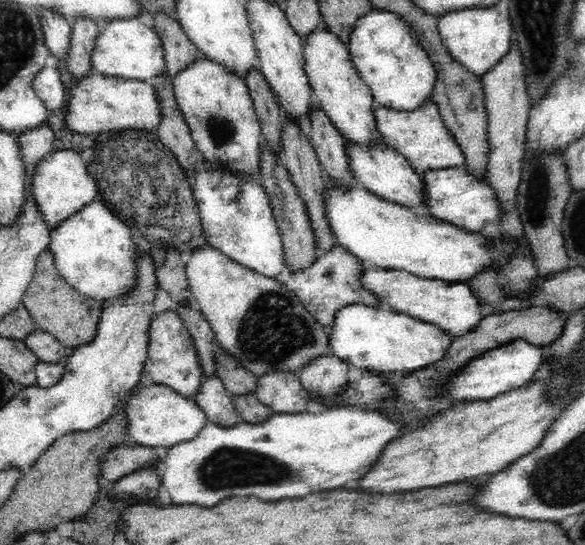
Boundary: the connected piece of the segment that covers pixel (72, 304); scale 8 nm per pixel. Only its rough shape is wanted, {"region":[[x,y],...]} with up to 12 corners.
{"region":[[37,256],[21,304],[69,351],[96,336],[102,302]]}

